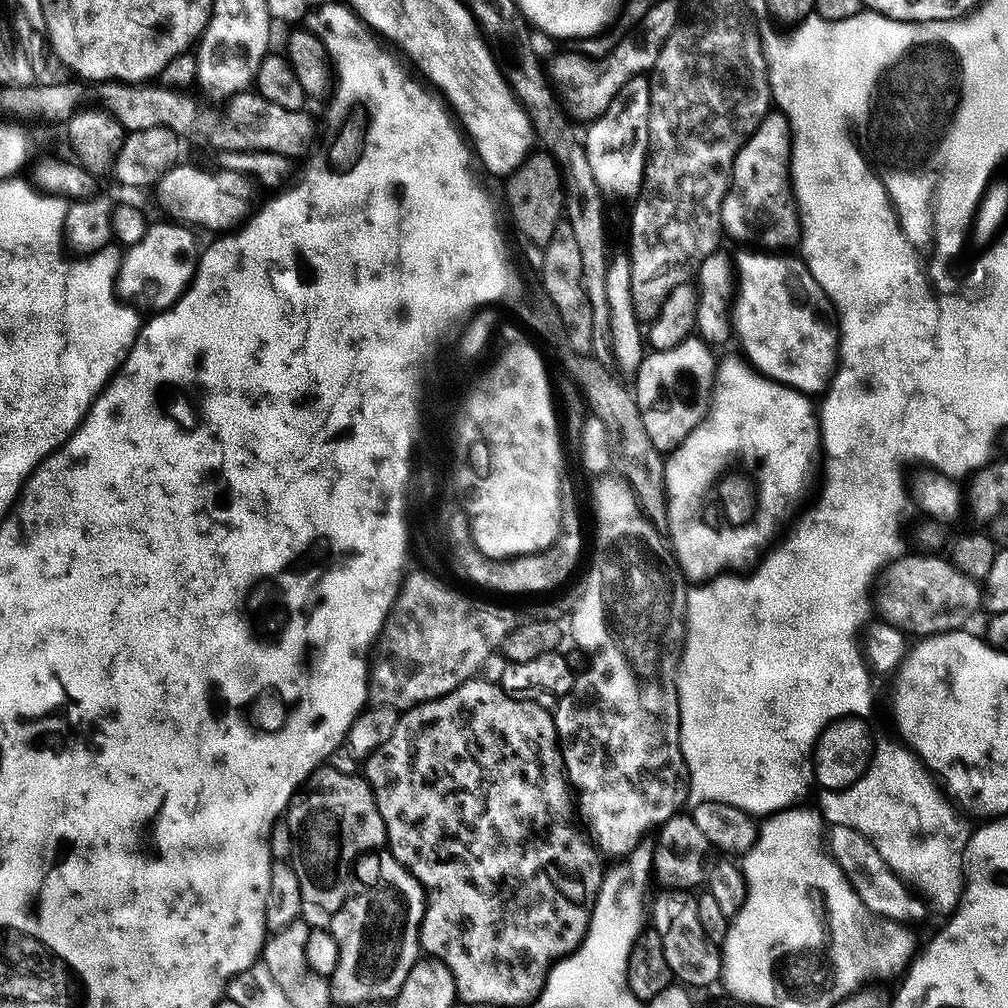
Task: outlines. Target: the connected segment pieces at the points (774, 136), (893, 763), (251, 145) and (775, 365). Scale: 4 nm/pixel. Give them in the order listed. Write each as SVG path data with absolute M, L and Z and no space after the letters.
M779 110L769 111L751 139L742 146L732 167L732 183L722 202L723 231L736 240L745 240L745 245L759 246L764 250L792 250L802 240L800 231L800 210L796 206L796 193L792 190L792 128L788 119Z
M888 736L880 740L879 737L872 749L872 761L868 763L868 769L860 775L858 782L848 788L841 788L838 792L824 790L819 794L818 811L829 825L850 826L850 830L858 830L858 834L865 836L876 847L886 866L890 866L890 870L894 870L901 880L915 886L925 897L932 896L931 903L936 903L944 914L955 909L966 883L966 853L970 828L960 821L961 813L938 787L927 766L903 740L891 740Z
M104 82L99 88L99 103L103 111L109 112L123 126L125 133L165 128L176 137L184 138L191 132L200 136L208 132L209 142L220 152L269 152L289 158L303 157L309 151L308 143L312 140L312 120L307 111L282 110L282 106L252 90L227 97L220 116L214 117L208 124L207 118L200 116L195 98L188 96L192 94L184 90L165 88L152 82Z
M744 251L748 252L738 253L736 260L734 256L734 272L738 277L738 287L730 304L730 328L734 333L734 340L736 336L741 350L744 351L743 359L760 375L775 380L777 384L784 384L805 394L813 394L812 392L816 391L819 393L822 386L831 381L832 367L838 356L837 329L831 319L820 320L824 312L816 305L825 303L824 293L820 291L818 282L814 282L807 263L796 264L792 254Z

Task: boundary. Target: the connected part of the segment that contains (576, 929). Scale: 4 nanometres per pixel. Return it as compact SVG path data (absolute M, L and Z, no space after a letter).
M473 678L464 684L459 684L452 692L447 692L444 696L440 696L437 700L428 700L424 704L416 704L412 708L407 709L397 719L394 726L394 734L390 734L390 738L386 738L386 742L382 742L382 746L378 746L378 750L374 750L374 754L370 754L368 759L363 761L362 775L367 780L374 798L378 802L378 814L382 814L382 822L386 826L386 834L388 839L386 841L387 847L392 847L391 859L397 864L404 865L408 869L408 873L416 879L426 889L426 903L424 905L424 920L420 923L420 946L421 949L429 957L441 960L450 970L450 974L456 977L456 990L459 999L465 1005L470 1002L486 1002L490 1006L496 1004L524 1004L533 999L539 993L540 989L546 983L548 969L556 963L557 960L568 955L576 949L584 935L588 933L588 918L590 915L590 905L593 903L594 897L597 895L598 889L602 883L602 875L600 876L600 860L597 849L583 835L579 836L570 825L564 820L559 820L558 817L552 816L552 808L556 808L560 804L560 795L566 789L565 779L558 771L558 741L556 739L556 723L551 711L543 704L536 704L532 700L518 700L515 696L508 696L504 693L504 689L500 687L499 683L488 680L480 680L481 678Z

